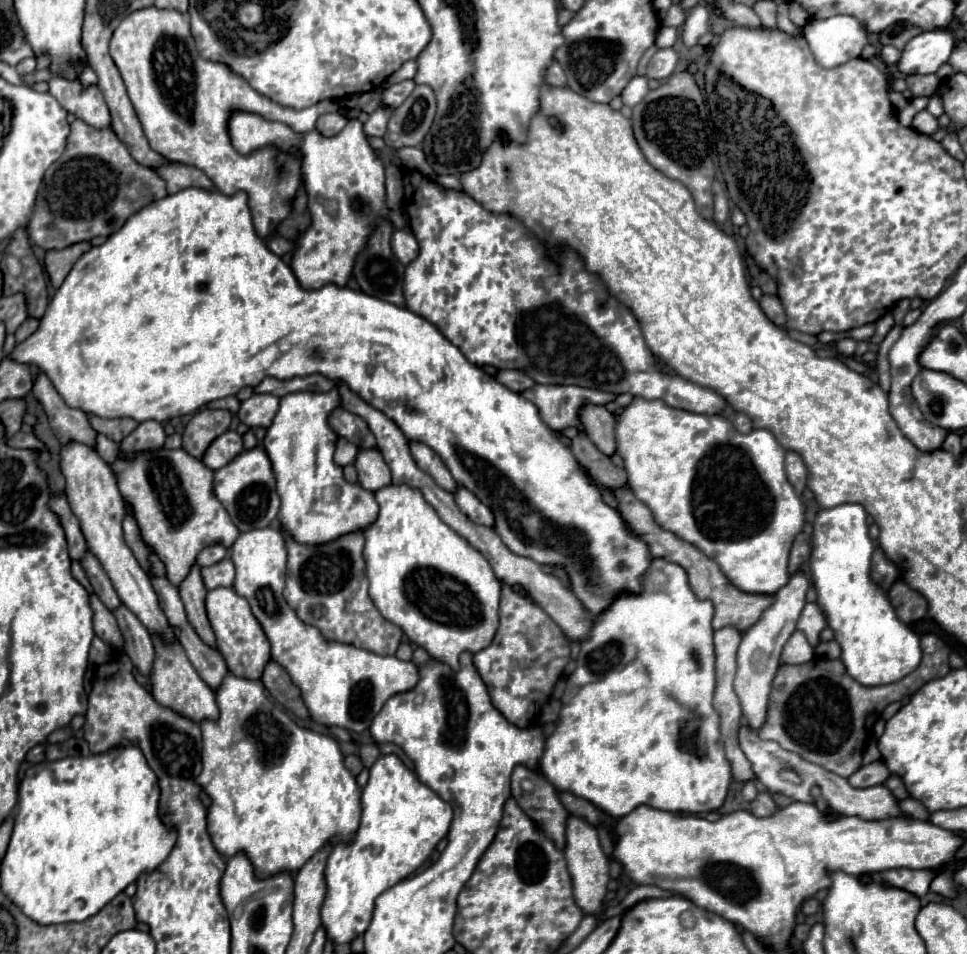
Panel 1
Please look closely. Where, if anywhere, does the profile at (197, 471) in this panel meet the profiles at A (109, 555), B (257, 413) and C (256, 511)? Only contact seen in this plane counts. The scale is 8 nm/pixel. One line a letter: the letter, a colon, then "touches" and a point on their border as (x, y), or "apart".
A: touches (116, 482)
B: apart
C: touches (223, 505)

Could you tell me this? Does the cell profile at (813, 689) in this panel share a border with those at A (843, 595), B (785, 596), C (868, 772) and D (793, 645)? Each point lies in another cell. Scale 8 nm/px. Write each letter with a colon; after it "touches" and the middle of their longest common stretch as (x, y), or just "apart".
A: touches (855, 678)
B: touches (768, 699)
C: touches (854, 773)
D: touches (797, 664)

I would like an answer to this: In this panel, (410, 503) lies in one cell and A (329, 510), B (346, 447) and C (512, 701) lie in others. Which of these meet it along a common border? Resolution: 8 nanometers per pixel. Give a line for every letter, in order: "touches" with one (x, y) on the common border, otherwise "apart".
A: touches (377, 512)
B: apart
C: touches (498, 622)

